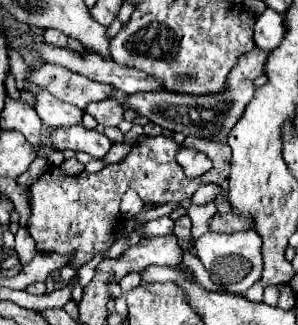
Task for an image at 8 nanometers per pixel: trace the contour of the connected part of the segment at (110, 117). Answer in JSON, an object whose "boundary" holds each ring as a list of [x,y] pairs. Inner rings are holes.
{"boundary":[[[113,98],[89,104],[85,108],[85,112],[89,112],[99,124],[103,126],[119,126],[123,122],[123,114],[125,114],[125,106]]]}

